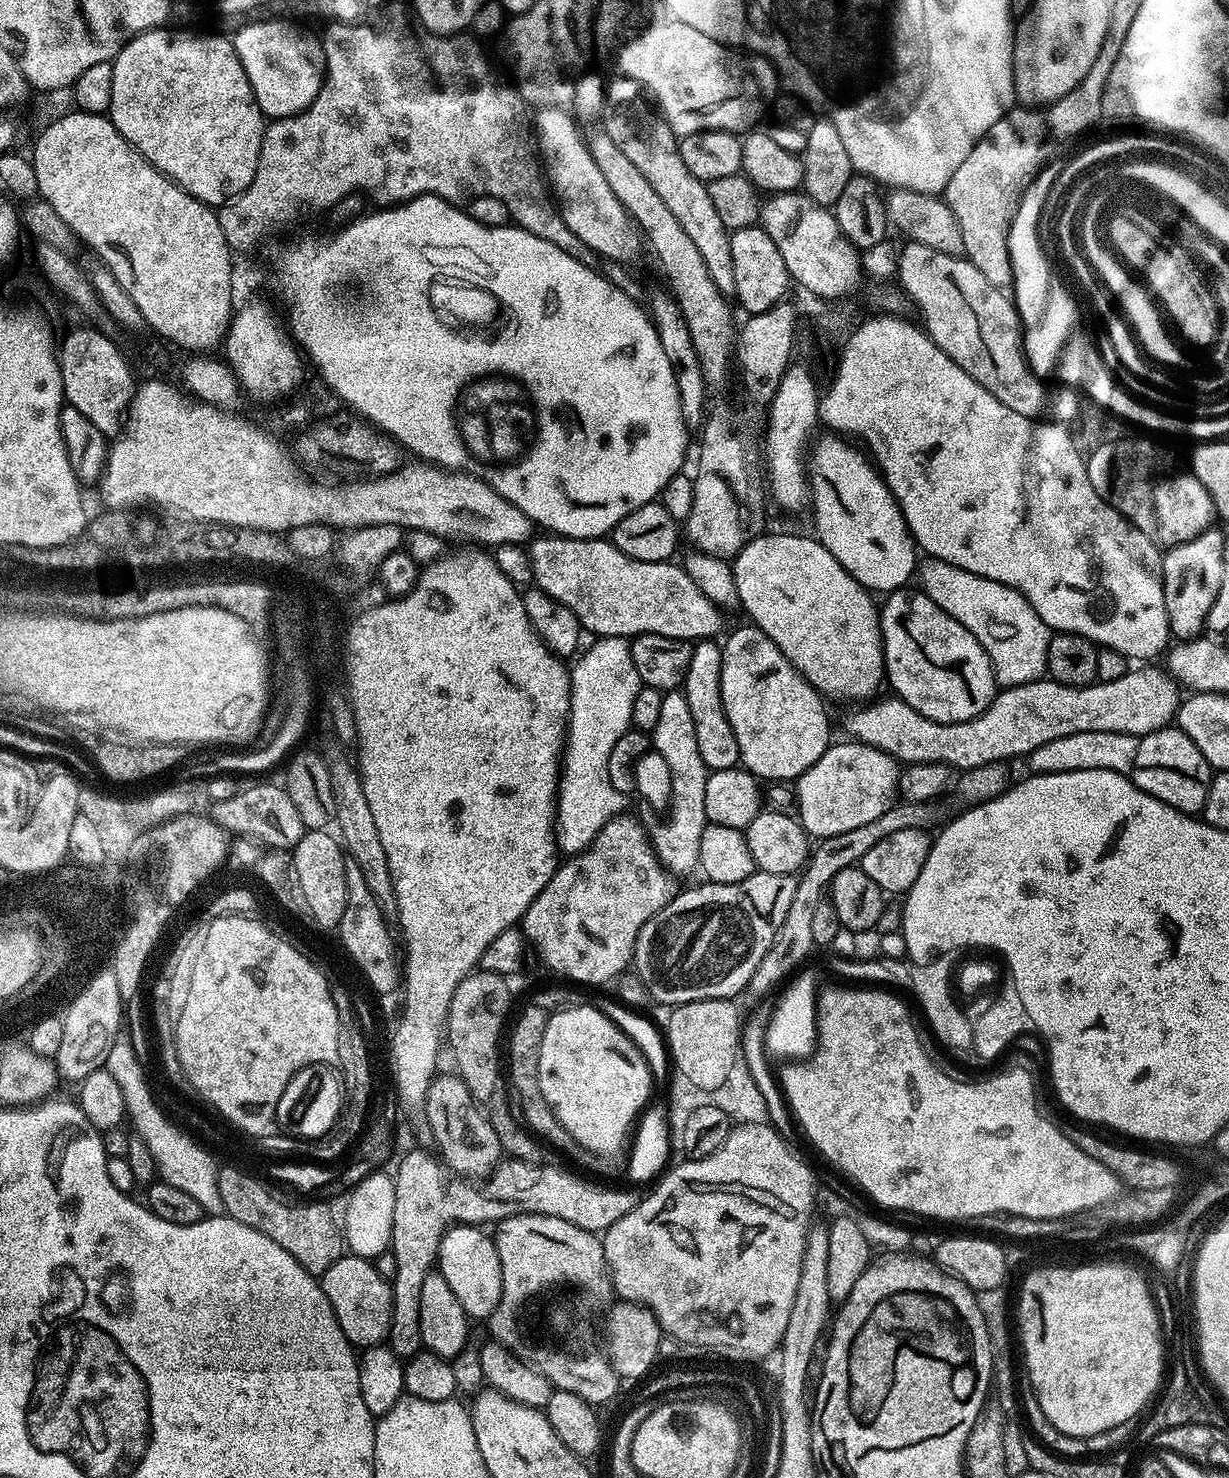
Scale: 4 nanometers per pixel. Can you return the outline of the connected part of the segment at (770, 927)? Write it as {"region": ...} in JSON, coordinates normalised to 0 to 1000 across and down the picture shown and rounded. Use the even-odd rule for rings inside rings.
{"region":[[[616,589],[613,590],[610,594],[607,594],[604,597],[597,597],[596,598],[570,597],[567,601],[560,601],[557,604],[557,601],[551,603],[544,612],[539,613],[539,616],[535,616],[535,618],[530,620],[526,624],[526,627],[522,627],[522,629],[517,635],[516,657],[527,666],[530,676],[531,677],[535,677],[537,679],[549,681],[558,678],[565,678],[566,677],[592,677],[601,675],[601,671],[605,672],[608,669],[614,656],[617,656],[617,651],[620,651],[623,643],[627,643],[627,640],[631,634],[633,627],[636,627],[636,621],[640,621],[640,616],[643,616],[643,610],[646,608],[648,597],[648,593],[647,592],[637,593],[636,591],[627,591],[626,590]]]}

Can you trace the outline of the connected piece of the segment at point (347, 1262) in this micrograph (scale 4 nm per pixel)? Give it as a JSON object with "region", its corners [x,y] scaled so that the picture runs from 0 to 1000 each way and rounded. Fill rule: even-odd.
{"region":[[[281,848],[265,859],[259,866],[260,871],[265,876],[272,886],[272,892],[282,903],[282,905],[290,913],[303,912],[315,907],[316,901],[319,896],[319,870],[317,867],[308,862],[302,852],[295,853],[293,850]]]}

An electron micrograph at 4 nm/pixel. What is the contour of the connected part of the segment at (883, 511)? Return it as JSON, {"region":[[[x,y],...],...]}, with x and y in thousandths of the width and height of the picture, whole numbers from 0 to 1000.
{"region":[[[673,294],[661,303],[661,306],[656,309],[656,323],[659,331],[659,344],[661,352],[664,354],[663,365],[666,365],[679,378],[682,378],[690,388],[698,393],[702,398],[713,402],[722,402],[729,398],[735,398],[743,392],[747,384],[746,371],[740,359],[737,356],[737,350],[723,330],[723,327],[716,321],[712,313],[702,305],[692,303],[689,297],[680,294]]]}

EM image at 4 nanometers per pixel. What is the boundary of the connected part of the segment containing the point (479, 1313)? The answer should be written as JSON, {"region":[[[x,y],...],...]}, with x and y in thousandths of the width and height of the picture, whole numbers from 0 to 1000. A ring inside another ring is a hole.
{"region":[[[368,829],[358,837],[358,846],[356,848],[356,859],[366,867],[366,873],[369,873],[369,878],[376,881],[376,886],[385,894],[396,894],[402,889],[405,881],[408,878],[408,857],[405,854],[405,846],[403,838],[397,836],[396,833],[387,829]]]}

